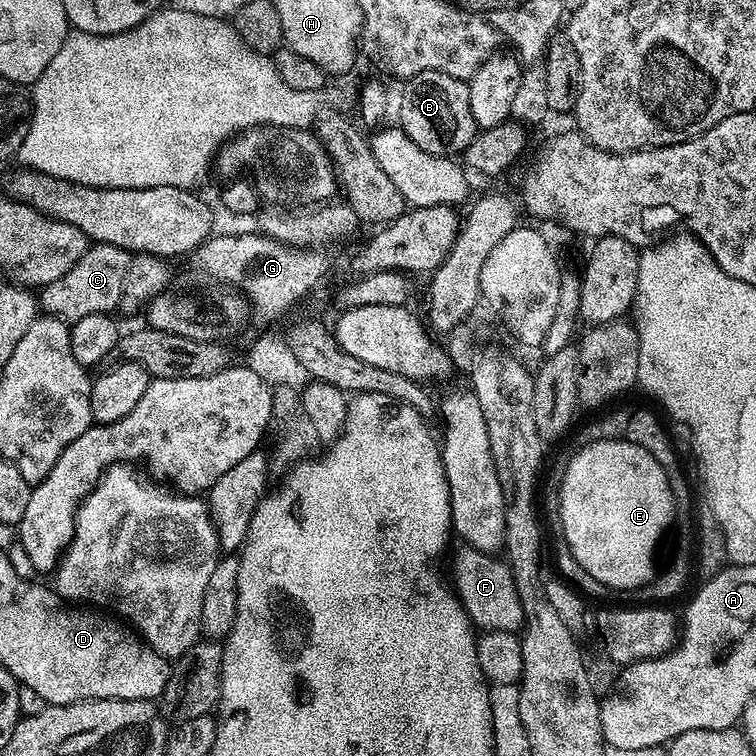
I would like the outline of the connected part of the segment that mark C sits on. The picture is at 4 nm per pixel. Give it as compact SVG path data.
M93 243L78 258L76 265L56 282L45 284L38 292L38 304L49 316L71 322L86 314L108 314L119 305L122 281L126 276L129 253L125 248Z

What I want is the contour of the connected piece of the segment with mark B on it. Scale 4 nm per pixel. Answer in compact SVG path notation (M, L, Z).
M426 70L403 81L402 88L398 126L408 135L410 142L422 146L426 154L455 157L464 153L478 134L474 116L470 114L467 83L438 70Z

